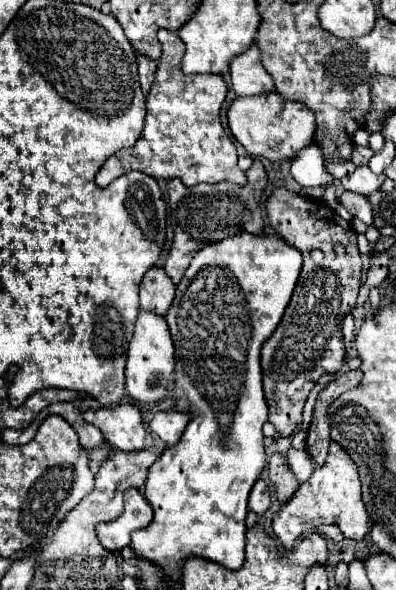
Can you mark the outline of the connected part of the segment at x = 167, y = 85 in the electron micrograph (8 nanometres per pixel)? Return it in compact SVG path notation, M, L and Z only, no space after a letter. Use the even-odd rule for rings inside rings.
M159 29L159 43L163 55L157 61L153 87L147 95L145 129L137 143L111 155L99 169L95 183L107 187L123 171L143 171L155 179L179 177L187 187L199 183L235 183L245 185L247 177L237 165L237 149L221 125L221 105L227 97L227 85L219 75L185 75L181 71L181 57L185 45L175 31Z

